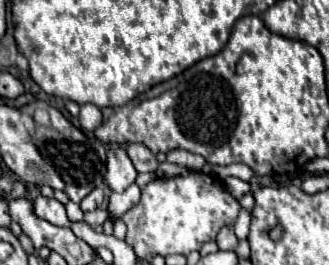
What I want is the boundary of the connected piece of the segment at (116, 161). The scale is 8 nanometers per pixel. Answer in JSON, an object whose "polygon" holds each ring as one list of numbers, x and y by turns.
{"polygon":[[112,147,108,151,108,161,106,161,106,183,112,191,124,191,128,185,132,185,136,179,136,169,126,155,124,147]]}

